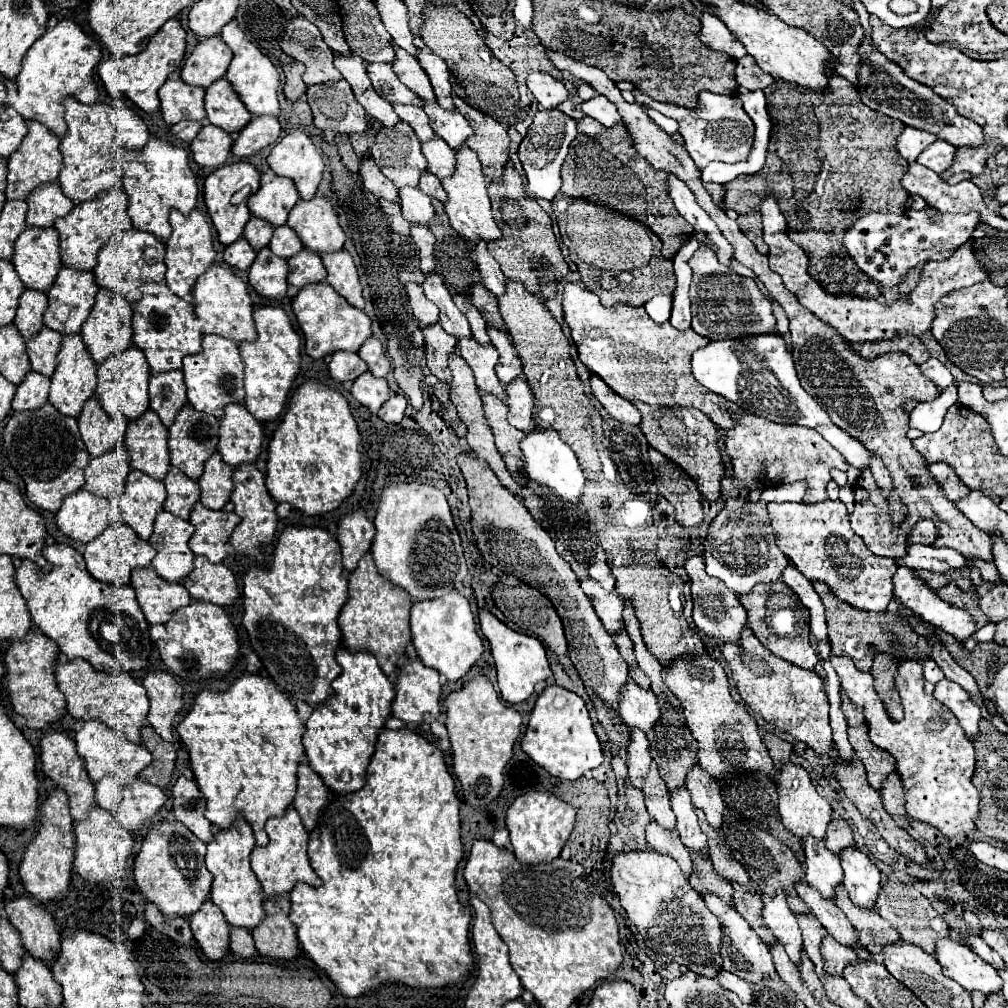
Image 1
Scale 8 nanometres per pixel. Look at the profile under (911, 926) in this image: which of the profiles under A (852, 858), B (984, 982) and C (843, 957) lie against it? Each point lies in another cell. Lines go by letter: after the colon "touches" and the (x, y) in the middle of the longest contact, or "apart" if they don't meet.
A: touches (877, 898)
B: touches (937, 941)
C: apart

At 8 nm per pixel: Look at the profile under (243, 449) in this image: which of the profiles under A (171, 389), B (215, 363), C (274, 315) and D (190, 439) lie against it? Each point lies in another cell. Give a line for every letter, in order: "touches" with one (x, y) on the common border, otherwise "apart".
A: apart
B: touches (226, 404)
C: touches (251, 413)
D: touches (218, 434)

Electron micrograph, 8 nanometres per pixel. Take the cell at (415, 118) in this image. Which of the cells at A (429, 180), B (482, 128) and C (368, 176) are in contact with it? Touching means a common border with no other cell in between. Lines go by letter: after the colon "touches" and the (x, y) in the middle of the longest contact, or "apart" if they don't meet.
A: apart
B: apart
C: apart

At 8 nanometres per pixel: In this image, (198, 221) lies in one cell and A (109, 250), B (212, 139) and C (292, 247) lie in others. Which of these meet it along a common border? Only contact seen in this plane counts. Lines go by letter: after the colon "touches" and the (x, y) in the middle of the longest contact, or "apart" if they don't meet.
A: touches (164, 262)
B: apart
C: apart

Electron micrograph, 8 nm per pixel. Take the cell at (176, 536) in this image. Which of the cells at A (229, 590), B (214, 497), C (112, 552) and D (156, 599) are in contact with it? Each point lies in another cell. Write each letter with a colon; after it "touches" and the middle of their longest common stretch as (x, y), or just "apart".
A: touches (190, 570)
B: apart
C: touches (154, 549)
D: touches (163, 577)

